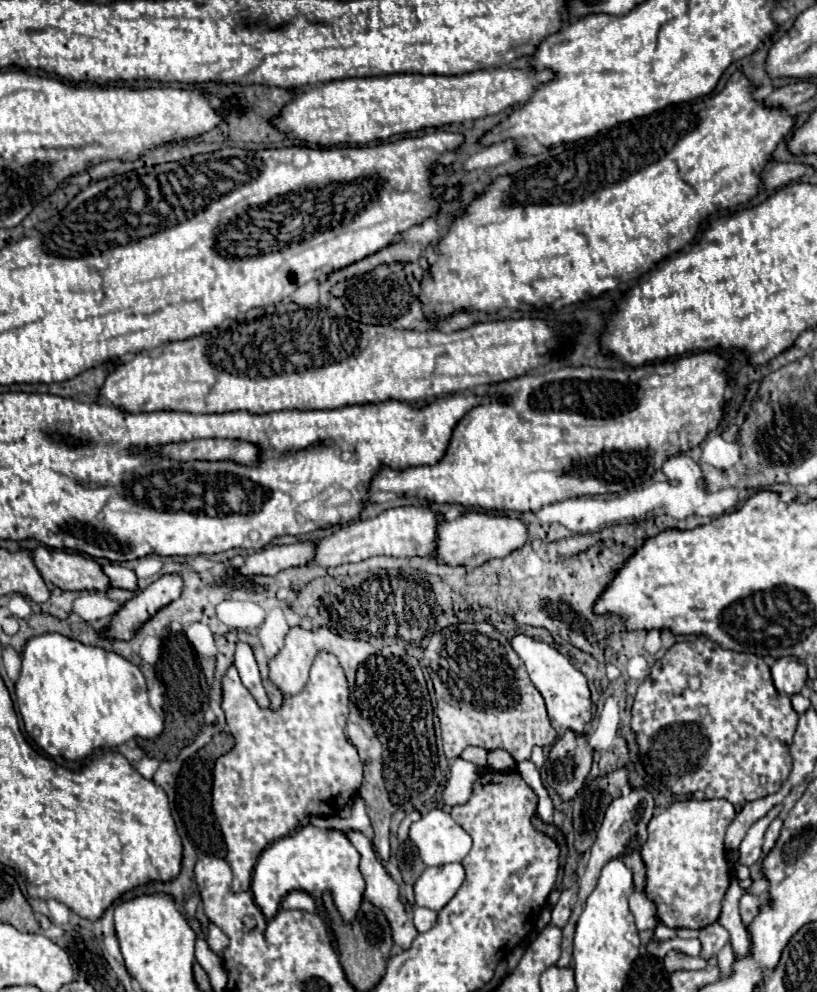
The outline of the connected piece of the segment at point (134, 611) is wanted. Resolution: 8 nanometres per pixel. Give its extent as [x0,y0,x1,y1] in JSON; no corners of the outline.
[100,574,184,640]

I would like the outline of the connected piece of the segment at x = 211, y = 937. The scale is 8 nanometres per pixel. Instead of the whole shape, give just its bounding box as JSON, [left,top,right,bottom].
[206,924,228,954]

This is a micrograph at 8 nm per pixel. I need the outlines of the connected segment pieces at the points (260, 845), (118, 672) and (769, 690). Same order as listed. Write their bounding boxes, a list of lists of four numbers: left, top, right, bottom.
[[212,652,362,892],[16,634,164,760],[632,636,798,812]]

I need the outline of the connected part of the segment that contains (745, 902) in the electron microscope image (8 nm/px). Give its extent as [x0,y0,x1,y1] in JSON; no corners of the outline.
[740,894,762,924]

